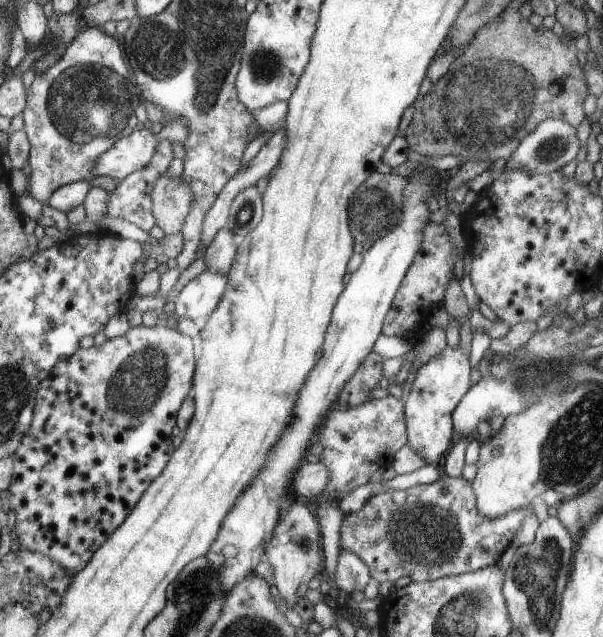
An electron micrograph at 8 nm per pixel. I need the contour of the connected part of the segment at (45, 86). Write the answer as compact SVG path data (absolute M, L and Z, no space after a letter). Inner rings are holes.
M86 26L69 42L65 52L54 64L47 66L41 74L35 74L26 91L26 100L21 112L24 132L29 144L27 166L30 168L26 194L33 200L47 205L47 200L57 188L65 184L89 181L93 160L115 142L130 135L135 128L135 108L139 104L139 86L125 62L123 54L115 42L99 27Z

